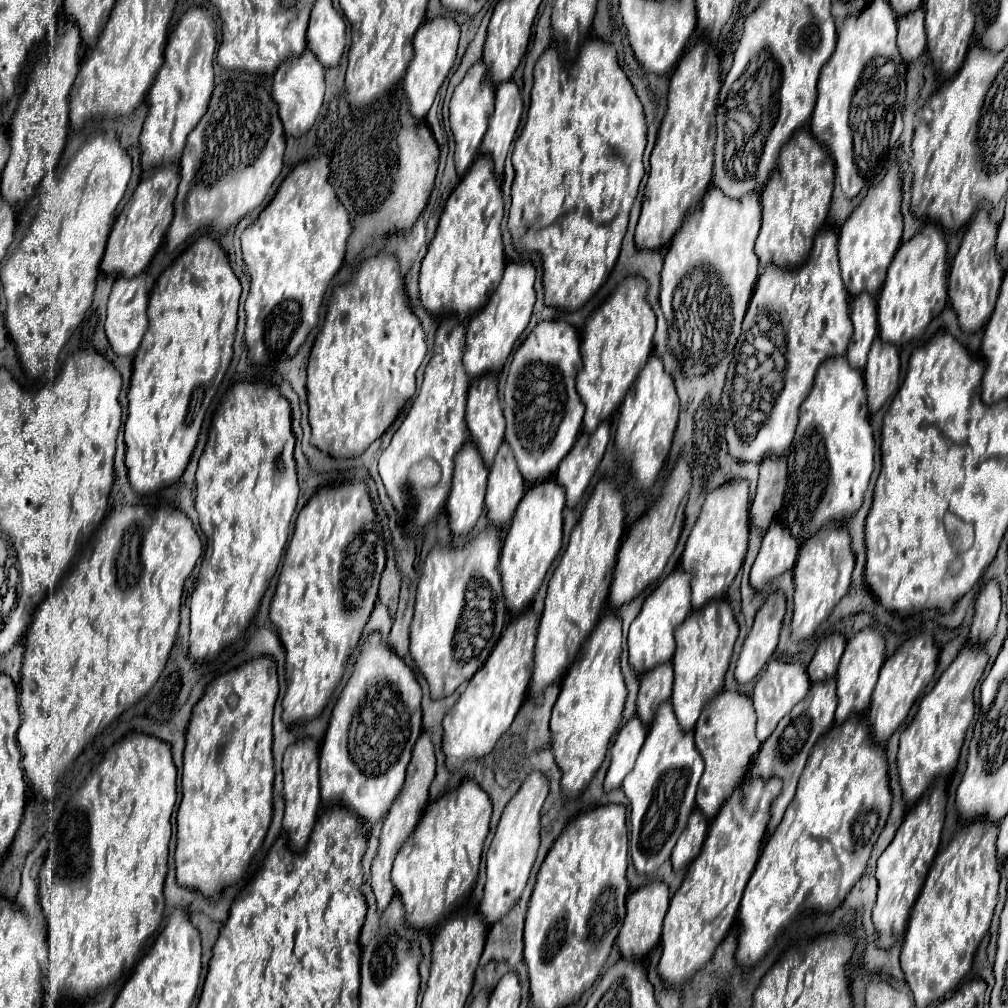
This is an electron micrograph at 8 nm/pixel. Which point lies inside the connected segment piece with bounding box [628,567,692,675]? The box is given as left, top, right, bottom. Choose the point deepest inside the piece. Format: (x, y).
(651, 637)

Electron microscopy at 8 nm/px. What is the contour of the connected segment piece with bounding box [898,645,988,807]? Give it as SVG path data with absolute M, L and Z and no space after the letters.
M966 645L950 663L950 667L940 675L934 689L924 695L918 705L916 717L900 735L898 773L908 807L914 807L914 803L922 797L936 775L950 775L954 771L966 737L966 729L974 719L974 687L980 681L986 663L988 653L984 651L984 647Z

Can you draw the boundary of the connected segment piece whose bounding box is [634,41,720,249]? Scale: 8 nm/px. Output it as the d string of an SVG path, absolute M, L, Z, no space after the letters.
M698 41L678 63L670 79L668 109L662 119L656 147L650 155L650 177L644 189L642 213L636 225L634 243L638 249L666 247L680 227L684 215L696 207L712 179L714 163L714 123L720 91L720 61L716 51Z

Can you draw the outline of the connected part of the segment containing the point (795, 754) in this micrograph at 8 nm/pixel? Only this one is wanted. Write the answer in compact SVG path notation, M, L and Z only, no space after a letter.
M836 679L812 683L808 695L778 723L778 727L768 737L768 741L760 747L750 775L758 775L762 779L780 777L784 781L782 793L780 793L780 797L772 805L772 817L770 817L768 833L766 833L768 837L774 833L776 825L782 821L782 815L784 815L786 807L790 805L790 801L794 797L796 783L798 783L798 779L802 775L802 769L806 765L806 759L808 759L814 743L818 741L820 735L824 735L832 727L832 723L834 723L834 711L836 711Z

